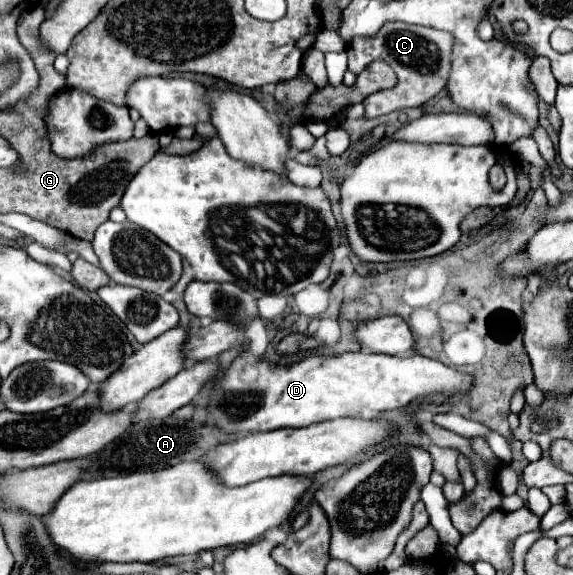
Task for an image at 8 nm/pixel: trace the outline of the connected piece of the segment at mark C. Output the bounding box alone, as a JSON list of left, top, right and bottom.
[347,23,455,119]

